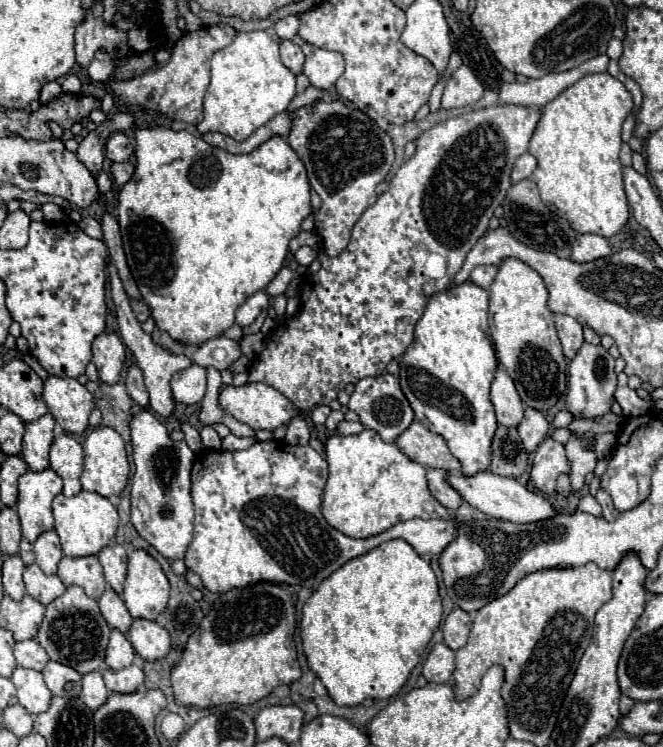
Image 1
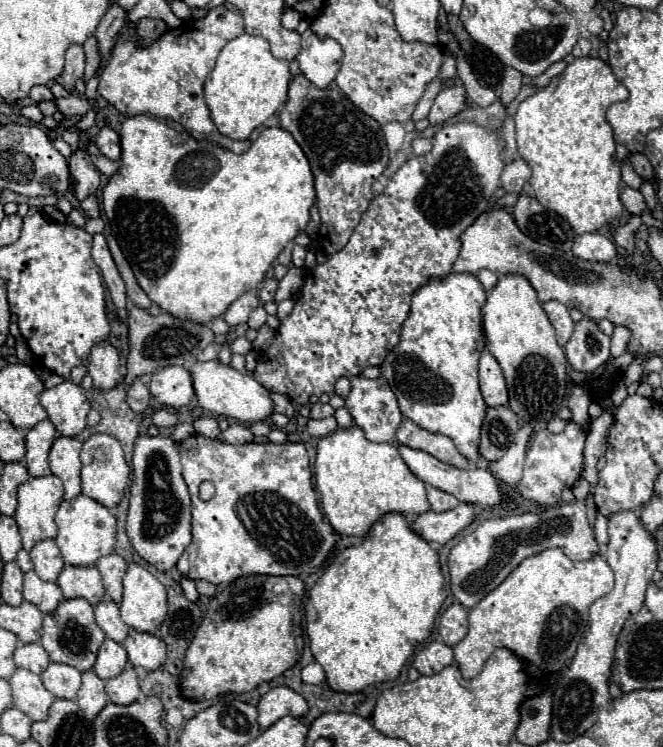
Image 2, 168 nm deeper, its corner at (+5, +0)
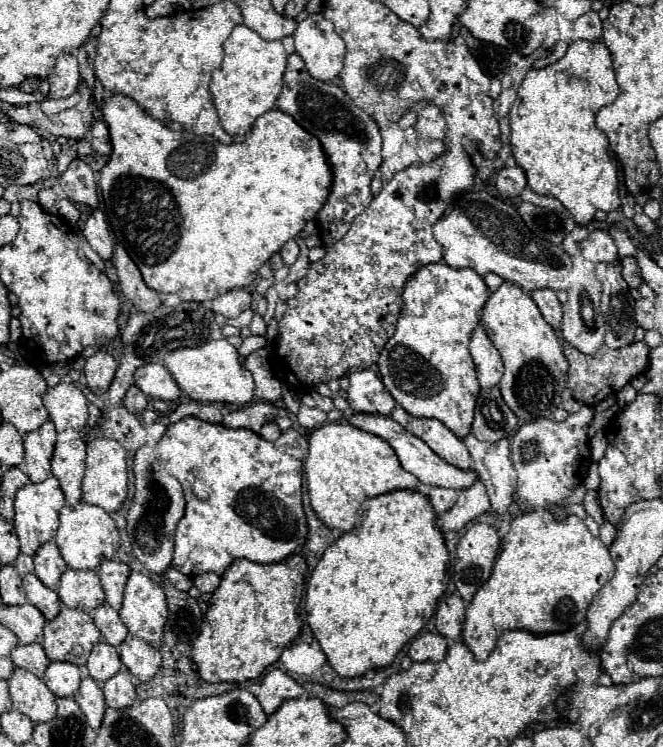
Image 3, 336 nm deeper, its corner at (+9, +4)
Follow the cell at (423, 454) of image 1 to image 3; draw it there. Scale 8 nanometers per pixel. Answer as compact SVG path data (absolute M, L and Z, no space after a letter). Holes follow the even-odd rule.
M395 408L391 418L401 428L405 428L407 432L421 438L445 462L449 462L453 466L459 466L459 468L469 468L469 452L467 452L463 440L459 440L451 430L447 430L439 420L431 420L431 418L429 420L427 418L419 420L419 418L409 416L401 408Z

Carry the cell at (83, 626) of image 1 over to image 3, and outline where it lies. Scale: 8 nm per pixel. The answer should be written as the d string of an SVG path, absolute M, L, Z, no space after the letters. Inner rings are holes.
M61 606L59 614L45 624L43 646L51 660L65 660L77 666L85 664L101 630L83 608Z

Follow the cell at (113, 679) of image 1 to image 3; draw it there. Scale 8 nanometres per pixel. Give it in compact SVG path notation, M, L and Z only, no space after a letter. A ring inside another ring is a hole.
M119 670L111 678L107 678L103 682L103 692L105 692L105 700L111 708L125 708L137 700L137 690L131 682L129 670Z

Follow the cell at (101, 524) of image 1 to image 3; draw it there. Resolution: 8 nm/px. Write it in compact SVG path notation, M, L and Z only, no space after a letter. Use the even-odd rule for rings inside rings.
M81 500L77 506L63 506L59 512L59 528L53 536L69 568L97 568L101 560L113 558L119 546L119 532L107 510Z

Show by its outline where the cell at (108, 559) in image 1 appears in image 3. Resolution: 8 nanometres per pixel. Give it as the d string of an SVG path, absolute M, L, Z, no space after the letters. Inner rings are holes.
M105 558L99 564L97 574L107 592L107 604L113 608L119 608L121 600L123 600L123 588L125 588L127 576L129 576L129 566L117 558Z

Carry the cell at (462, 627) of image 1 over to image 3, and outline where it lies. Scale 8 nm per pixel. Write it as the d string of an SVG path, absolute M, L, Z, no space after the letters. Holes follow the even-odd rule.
M447 596L441 600L437 608L436 629L451 640L459 640L463 618L465 618L465 600L461 596Z

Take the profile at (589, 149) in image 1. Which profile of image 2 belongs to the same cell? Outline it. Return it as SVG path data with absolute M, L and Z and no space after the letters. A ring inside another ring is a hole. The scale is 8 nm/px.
M583 56L575 58L545 88L539 88L535 94L525 98L513 116L519 154L533 172L529 184L535 198L545 208L561 214L571 224L575 234L597 232L623 214L623 204L619 200L621 166L615 160L615 138L611 126L605 120L605 110L615 102L627 100L627 96L629 92L621 82L617 82L607 62L603 62L601 58Z

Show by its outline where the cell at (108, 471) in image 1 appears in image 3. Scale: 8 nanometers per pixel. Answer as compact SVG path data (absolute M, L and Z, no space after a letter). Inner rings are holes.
M93 438L87 442L87 458L85 458L85 476L83 476L83 500L95 506L105 508L107 512L117 510L127 496L127 464L125 464L125 448L111 438Z

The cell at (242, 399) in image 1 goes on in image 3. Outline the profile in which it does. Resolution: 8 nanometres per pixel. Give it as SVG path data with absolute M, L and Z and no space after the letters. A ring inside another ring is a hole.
M225 338L207 342L199 348L183 348L183 350L171 352L165 358L165 366L169 368L169 372L173 374L173 378L181 386L181 390L195 402L223 402L223 404L233 404L233 406L247 406L247 404L255 402L255 380L247 368L239 366L237 350Z

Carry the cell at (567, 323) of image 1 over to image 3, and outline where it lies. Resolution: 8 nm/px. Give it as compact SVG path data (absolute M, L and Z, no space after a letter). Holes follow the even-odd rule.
M543 288L543 290L535 290L531 296L533 296L535 304L539 306L539 310L543 314L543 320L553 330L559 330L561 320L563 320L563 304L559 302L557 294L553 290L549 290L549 288Z

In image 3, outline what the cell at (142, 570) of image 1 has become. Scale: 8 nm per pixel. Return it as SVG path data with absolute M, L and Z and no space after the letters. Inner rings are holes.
M131 572L127 578L127 586L125 586L125 598L119 608L119 616L125 622L125 626L129 628L129 634L143 638L149 644L157 644L168 613L163 588L151 576L143 574L143 572Z

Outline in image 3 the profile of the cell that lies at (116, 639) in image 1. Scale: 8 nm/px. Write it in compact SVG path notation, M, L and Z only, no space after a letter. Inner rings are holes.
M99 640L91 650L87 666L89 666L91 678L95 678L99 682L105 682L109 676L119 672L123 662L121 662L121 658L117 654L117 648L113 644L109 644L105 640Z

